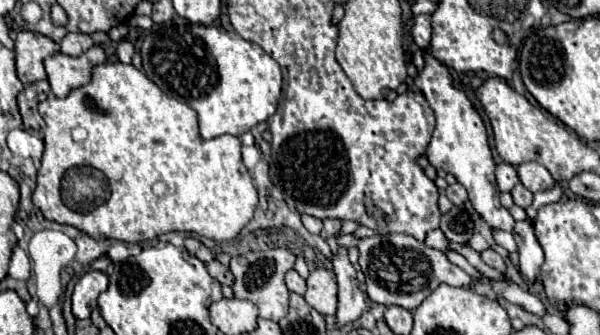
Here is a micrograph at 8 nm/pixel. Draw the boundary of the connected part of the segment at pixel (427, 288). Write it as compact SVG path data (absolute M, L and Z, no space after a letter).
M374 234L370 238L362 238L358 242L358 248L360 248L358 264L366 276L366 286L368 286L366 292L372 302L384 306L396 304L406 310L414 310L440 284L468 286L472 280L462 268L452 264L444 256L444 252L428 248L424 242L418 242L408 234Z

